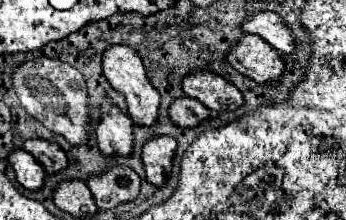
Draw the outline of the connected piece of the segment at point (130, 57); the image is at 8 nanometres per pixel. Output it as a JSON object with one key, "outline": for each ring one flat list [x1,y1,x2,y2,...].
{"outline":[[109,46,103,54,103,74,107,78,107,82,125,96,127,106,129,106,129,118,133,120,133,124,139,126,153,126,157,122,159,116,159,104,161,104,161,94,159,90,155,90,155,86,151,86,151,82,147,80,143,62,139,58,139,54,129,48,129,46]]}

